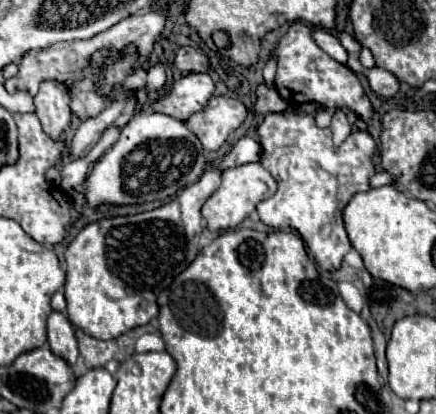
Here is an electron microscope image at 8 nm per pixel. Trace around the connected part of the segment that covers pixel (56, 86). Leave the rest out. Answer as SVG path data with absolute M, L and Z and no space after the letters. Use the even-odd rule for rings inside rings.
M58 80L40 82L40 90L34 96L34 106L34 114L38 116L44 132L52 140L60 140L72 122L68 84Z

